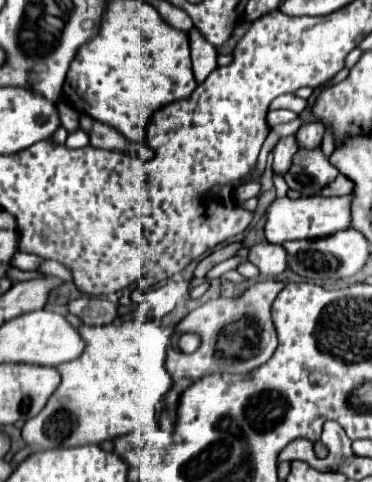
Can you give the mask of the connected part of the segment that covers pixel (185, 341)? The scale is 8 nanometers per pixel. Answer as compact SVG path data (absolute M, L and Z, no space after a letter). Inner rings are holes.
M274 280L254 284L238 298L216 298L216 300L202 304L200 308L192 310L178 324L178 328L176 328L178 332L192 332L192 334L184 334L180 338L178 346L182 352L174 350L168 354L168 370L174 376L174 388L170 390L170 396L166 400L168 402L166 414L162 414L162 418L160 418L162 430L174 432L176 414L172 414L172 408L178 404L182 392L186 388L190 388L198 378L204 378L210 374L228 374L228 372L230 374L248 374L250 370L256 370L258 366L266 364L272 358L272 354L276 352L276 346L278 346L278 338L276 338L276 328L270 318L270 304L282 288L284 288L284 284L274 282Z

